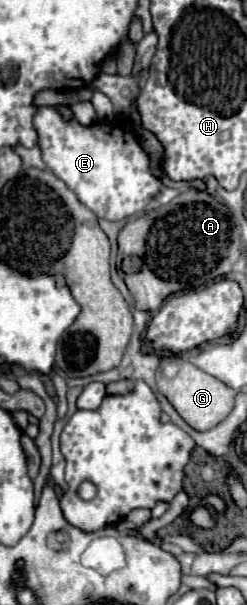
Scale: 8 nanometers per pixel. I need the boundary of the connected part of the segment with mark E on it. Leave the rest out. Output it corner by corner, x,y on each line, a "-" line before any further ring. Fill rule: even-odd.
43,106
37,108
33,116
33,128
45,166
61,178
97,218
117,222
139,214
163,188
161,178
151,172
151,156
143,150
133,122
125,116
117,116
117,122
99,120
91,126
83,126
77,120
63,120
57,108

